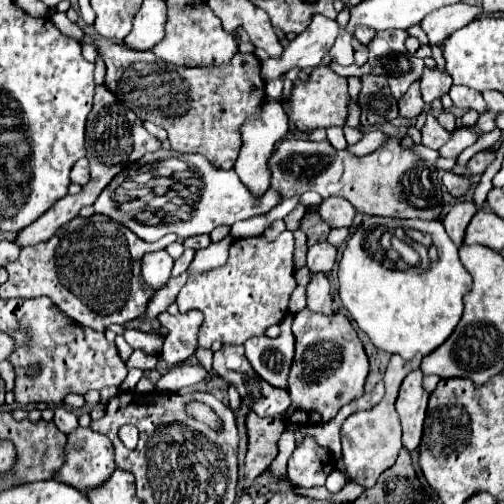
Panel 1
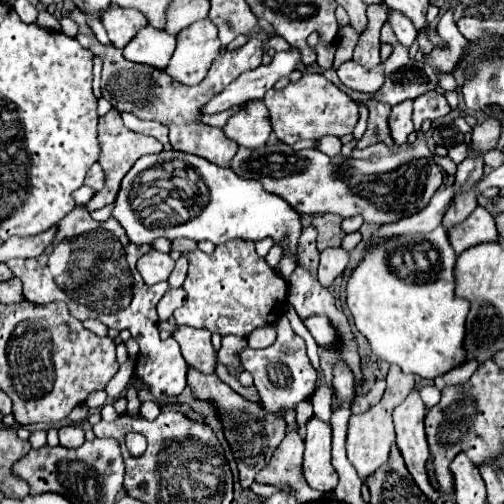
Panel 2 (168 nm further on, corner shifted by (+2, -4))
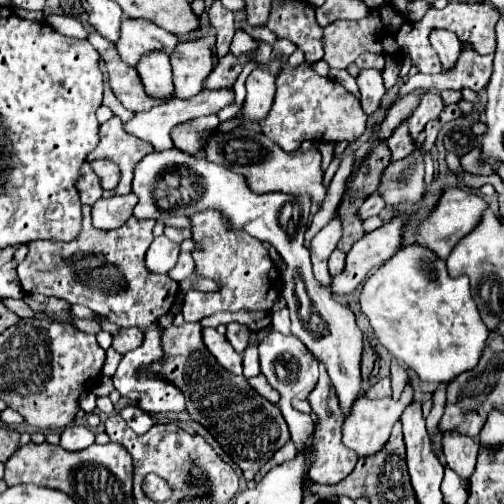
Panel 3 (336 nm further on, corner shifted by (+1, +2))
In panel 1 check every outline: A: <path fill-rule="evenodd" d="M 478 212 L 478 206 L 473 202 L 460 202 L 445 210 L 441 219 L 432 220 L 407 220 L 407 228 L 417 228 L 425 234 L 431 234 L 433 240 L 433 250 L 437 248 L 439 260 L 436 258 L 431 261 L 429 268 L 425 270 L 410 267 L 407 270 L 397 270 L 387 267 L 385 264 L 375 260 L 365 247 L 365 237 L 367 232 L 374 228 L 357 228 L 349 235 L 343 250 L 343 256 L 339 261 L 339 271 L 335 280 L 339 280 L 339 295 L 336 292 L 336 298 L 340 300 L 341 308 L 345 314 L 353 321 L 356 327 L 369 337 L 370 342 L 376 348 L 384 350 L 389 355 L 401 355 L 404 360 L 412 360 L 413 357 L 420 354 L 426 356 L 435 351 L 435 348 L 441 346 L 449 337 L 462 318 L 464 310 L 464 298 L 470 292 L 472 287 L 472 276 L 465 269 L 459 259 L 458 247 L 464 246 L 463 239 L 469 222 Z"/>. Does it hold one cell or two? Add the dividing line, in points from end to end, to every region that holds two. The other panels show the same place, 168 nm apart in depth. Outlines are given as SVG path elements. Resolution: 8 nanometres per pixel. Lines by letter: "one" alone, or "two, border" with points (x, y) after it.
A: two, border (441, 219), (446, 234), (457, 247)

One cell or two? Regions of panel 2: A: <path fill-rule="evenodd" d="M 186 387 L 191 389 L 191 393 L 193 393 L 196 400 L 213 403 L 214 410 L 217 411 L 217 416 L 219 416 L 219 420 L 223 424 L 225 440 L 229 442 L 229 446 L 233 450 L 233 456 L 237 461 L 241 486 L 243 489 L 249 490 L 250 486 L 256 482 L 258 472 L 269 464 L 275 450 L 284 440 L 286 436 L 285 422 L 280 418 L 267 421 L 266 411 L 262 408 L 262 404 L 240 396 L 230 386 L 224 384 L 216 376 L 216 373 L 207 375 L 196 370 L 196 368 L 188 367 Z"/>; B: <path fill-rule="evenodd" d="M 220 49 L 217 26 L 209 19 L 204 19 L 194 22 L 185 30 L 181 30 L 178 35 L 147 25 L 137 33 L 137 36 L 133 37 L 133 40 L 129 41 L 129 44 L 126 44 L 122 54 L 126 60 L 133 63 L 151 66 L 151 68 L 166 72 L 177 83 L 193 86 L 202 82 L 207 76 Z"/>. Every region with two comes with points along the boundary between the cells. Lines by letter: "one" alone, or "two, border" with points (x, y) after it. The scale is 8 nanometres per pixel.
A: one
B: two, border (177, 35), (174, 51), (164, 71)

